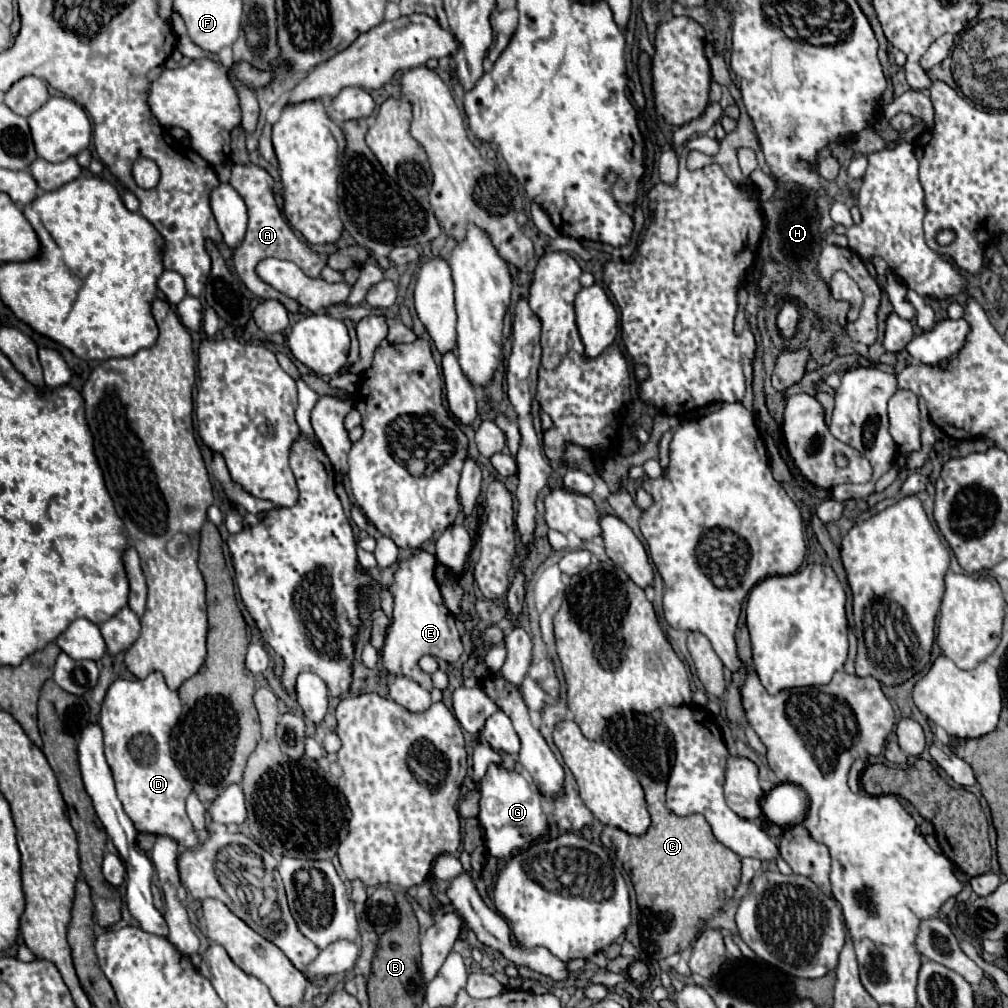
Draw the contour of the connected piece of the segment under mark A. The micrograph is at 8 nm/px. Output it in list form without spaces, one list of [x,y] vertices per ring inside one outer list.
[[[235,164],[231,168],[231,182],[229,182],[237,192],[239,196],[245,200],[247,204],[247,212],[249,212],[249,224],[247,224],[247,234],[245,234],[245,240],[241,242],[241,246],[237,246],[233,250],[233,262],[235,262],[235,270],[239,274],[239,278],[245,282],[245,286],[257,294],[259,298],[263,300],[279,300],[287,312],[291,314],[299,314],[299,304],[287,296],[283,296],[281,292],[277,292],[275,288],[263,284],[263,280],[259,280],[259,276],[255,276],[255,264],[259,260],[263,260],[263,256],[273,256],[273,258],[281,258],[281,260],[291,260],[295,262],[307,276],[311,278],[317,278],[321,268],[325,266],[327,262],[327,256],[323,254],[317,254],[313,252],[305,242],[301,242],[295,232],[291,230],[291,226],[287,224],[287,220],[281,216],[279,208],[277,208],[277,202],[273,198],[273,178],[259,166],[255,164],[247,164],[247,166],[241,166],[241,164]]]

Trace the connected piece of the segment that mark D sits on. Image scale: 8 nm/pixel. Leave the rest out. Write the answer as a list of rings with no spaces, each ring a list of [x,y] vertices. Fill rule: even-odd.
[[[153,672],[145,680],[115,680],[109,686],[107,696],[101,704],[99,726],[103,730],[105,756],[107,756],[107,764],[115,778],[117,796],[123,802],[125,814],[133,820],[135,828],[139,832],[147,832],[147,834],[169,836],[177,844],[181,844],[185,848],[193,848],[199,844],[199,838],[197,838],[197,832],[195,832],[187,812],[185,812],[185,800],[187,800],[189,792],[193,790],[193,786],[177,768],[177,764],[171,756],[171,746],[169,746],[171,730],[179,722],[181,710],[183,710],[183,704],[179,700],[177,692],[167,688],[163,674]]]

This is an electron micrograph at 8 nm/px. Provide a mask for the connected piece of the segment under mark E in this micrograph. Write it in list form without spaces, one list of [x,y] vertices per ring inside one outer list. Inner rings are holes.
[[[419,550],[409,560],[399,562],[395,578],[393,578],[393,618],[385,632],[385,646],[381,650],[381,664],[387,674],[407,676],[419,682],[425,690],[433,690],[431,676],[419,668],[419,658],[425,654],[433,654],[447,662],[459,660],[463,654],[463,644],[459,640],[459,632],[455,626],[455,616],[443,604],[439,586],[435,582],[435,558]]]

